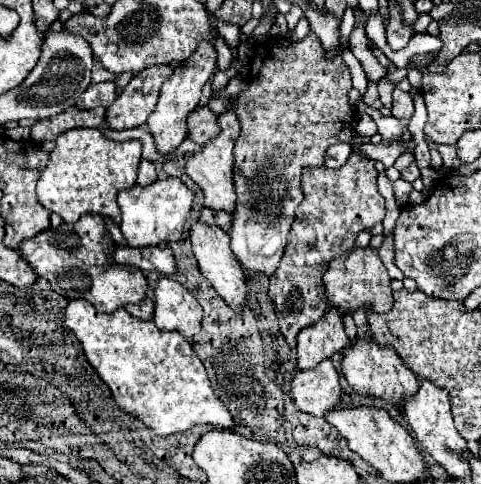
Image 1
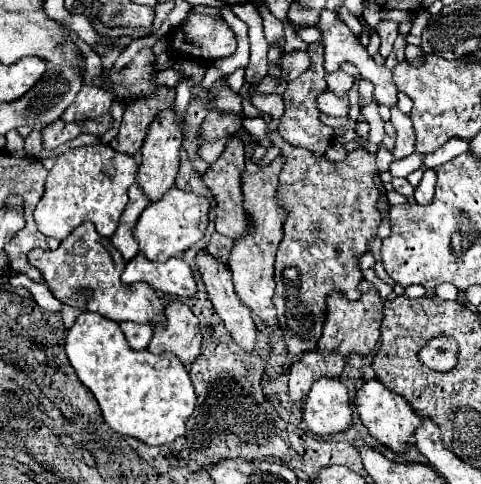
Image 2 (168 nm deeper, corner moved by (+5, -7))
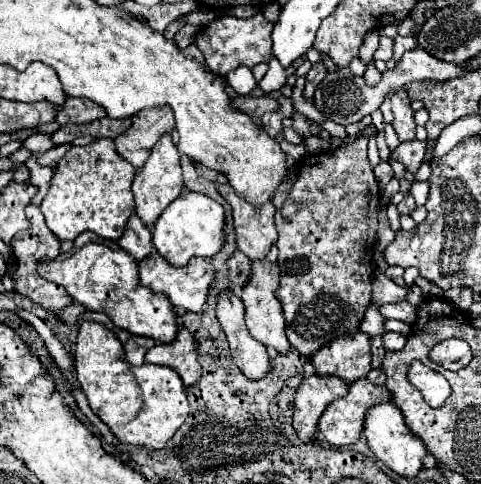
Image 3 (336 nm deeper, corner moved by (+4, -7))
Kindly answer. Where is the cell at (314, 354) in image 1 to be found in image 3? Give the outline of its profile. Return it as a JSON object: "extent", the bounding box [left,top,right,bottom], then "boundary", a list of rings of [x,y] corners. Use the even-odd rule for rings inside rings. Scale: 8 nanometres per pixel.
{"extent":[293,375,347,441],"boundary":[[[317,375],[303,377],[295,391],[293,427],[301,441],[313,441],[317,433],[317,419],[323,415],[329,401],[345,395],[347,383],[337,375]]]}

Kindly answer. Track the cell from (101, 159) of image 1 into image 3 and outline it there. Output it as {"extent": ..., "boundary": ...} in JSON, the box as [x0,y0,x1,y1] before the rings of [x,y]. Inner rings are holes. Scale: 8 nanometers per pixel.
{"extent":[41,139,137,241],"boundary":[[[97,139],[85,147],[71,147],[65,153],[65,157],[59,161],[59,165],[53,173],[53,179],[51,179],[51,187],[41,203],[41,211],[45,215],[47,227],[59,239],[73,241],[79,233],[93,231],[99,237],[115,241],[123,233],[123,227],[135,209],[135,201],[133,201],[133,193],[131,193],[131,183],[133,183],[135,173],[137,173],[137,169],[129,161],[121,159],[121,155],[115,151],[113,139]]]}

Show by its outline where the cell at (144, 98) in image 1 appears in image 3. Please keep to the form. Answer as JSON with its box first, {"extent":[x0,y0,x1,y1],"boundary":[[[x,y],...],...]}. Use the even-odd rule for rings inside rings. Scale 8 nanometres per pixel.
{"extent":[113,105,175,169],"boundary":[[[163,105],[139,111],[137,115],[131,117],[131,121],[133,121],[131,127],[113,141],[117,153],[139,169],[145,165],[155,141],[175,127],[175,119],[173,111],[167,105]]]}

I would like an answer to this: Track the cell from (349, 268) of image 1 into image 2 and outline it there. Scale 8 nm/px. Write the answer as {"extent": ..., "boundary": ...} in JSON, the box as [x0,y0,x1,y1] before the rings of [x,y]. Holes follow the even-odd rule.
{"extent":[318,281,384,359],"boundary":[[[368,281],[360,283],[362,289],[362,299],[352,303],[340,293],[332,293],[328,297],[328,321],[324,325],[324,333],[318,341],[318,351],[320,353],[340,353],[344,359],[348,359],[352,353],[356,355],[368,355],[378,339],[380,339],[380,323],[382,323],[382,311],[384,311],[384,301],[380,299],[376,287]]]}

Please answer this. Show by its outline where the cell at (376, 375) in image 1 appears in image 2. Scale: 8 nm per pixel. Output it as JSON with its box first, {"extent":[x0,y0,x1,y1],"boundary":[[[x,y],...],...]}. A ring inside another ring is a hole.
{"extent":[356,381,422,453],"boundary":[[[366,381],[356,391],[356,409],[358,409],[358,415],[364,423],[364,427],[368,429],[368,433],[380,445],[386,445],[394,453],[404,453],[406,447],[412,445],[410,437],[416,433],[416,427],[420,427],[420,423],[422,423],[422,419],[412,411],[412,407],[408,403],[404,403],[404,399],[400,395],[394,395],[388,389],[384,389],[384,385],[380,385],[380,381]]]}

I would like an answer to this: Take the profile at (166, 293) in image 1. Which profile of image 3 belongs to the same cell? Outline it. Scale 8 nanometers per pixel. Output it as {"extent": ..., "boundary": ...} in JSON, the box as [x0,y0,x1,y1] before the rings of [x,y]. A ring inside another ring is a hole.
{"extent":[145,325,201,385],"boundary":[[[181,325],[175,341],[155,343],[147,351],[145,361],[173,367],[185,385],[193,385],[201,377],[201,365],[199,365],[197,357],[199,357],[197,355],[197,343],[195,343],[193,335]]]}

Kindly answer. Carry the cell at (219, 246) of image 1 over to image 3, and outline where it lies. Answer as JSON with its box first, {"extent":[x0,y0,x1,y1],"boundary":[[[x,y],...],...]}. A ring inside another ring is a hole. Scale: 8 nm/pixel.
{"extent":[217,289,269,379],"boundary":[[[225,289],[217,297],[217,319],[227,335],[229,349],[235,365],[249,379],[261,379],[269,371],[269,355],[261,341],[257,341],[243,319],[243,303],[241,299]]]}

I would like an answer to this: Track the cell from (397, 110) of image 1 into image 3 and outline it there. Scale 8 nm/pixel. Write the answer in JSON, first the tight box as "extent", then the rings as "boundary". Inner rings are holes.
{"extent":[391,139,427,173],"boundary":[[[419,139],[403,141],[397,149],[393,149],[393,151],[391,151],[391,159],[393,159],[393,161],[403,163],[407,171],[417,173],[419,165],[423,163],[425,151],[427,151],[427,143],[425,143],[425,141],[419,141]]]}

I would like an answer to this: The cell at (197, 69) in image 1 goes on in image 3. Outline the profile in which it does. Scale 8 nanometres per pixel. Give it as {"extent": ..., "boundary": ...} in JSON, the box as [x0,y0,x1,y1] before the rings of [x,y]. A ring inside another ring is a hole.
{"extent":[133,133,183,225],"boundary":[[[165,133],[161,139],[153,145],[153,151],[147,159],[147,163],[137,171],[133,179],[133,195],[135,195],[135,207],[137,215],[145,225],[153,225],[157,217],[163,213],[163,209],[181,193],[183,189],[183,177],[181,177],[181,165],[179,165],[179,151],[171,141],[171,135]]]}

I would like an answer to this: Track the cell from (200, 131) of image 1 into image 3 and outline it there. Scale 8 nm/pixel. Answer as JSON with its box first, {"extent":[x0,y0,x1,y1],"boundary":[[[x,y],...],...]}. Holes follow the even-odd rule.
{"extent":[231,95,279,119],"boundary":[[[241,95],[237,99],[231,101],[231,107],[237,111],[247,113],[251,119],[261,119],[265,113],[269,111],[277,111],[279,105],[273,97],[249,97],[249,95]]]}

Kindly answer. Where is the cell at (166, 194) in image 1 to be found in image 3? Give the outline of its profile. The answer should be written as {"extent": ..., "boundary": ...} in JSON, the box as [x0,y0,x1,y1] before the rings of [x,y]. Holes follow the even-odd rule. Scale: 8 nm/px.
{"extent":[153,193,223,267],"boundary":[[[187,193],[177,197],[153,225],[153,245],[157,253],[171,265],[181,267],[191,257],[213,257],[223,245],[223,207],[203,193]]]}

